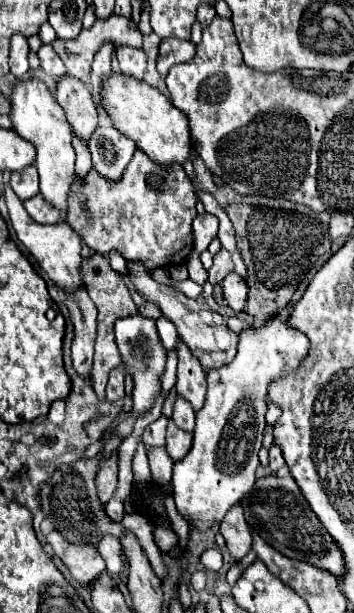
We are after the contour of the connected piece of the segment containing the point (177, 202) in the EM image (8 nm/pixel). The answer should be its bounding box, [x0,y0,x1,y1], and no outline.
[66,150,196,270]

